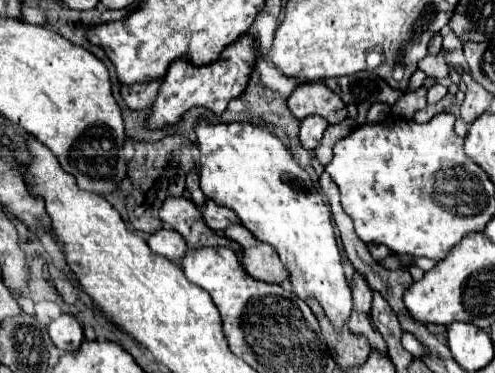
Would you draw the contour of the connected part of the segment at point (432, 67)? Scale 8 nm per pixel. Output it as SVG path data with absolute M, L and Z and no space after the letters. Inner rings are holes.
M440 50L435 56L428 54L418 63L418 68L423 70L428 77L441 79L441 77L446 77L451 67L445 59L444 50Z

